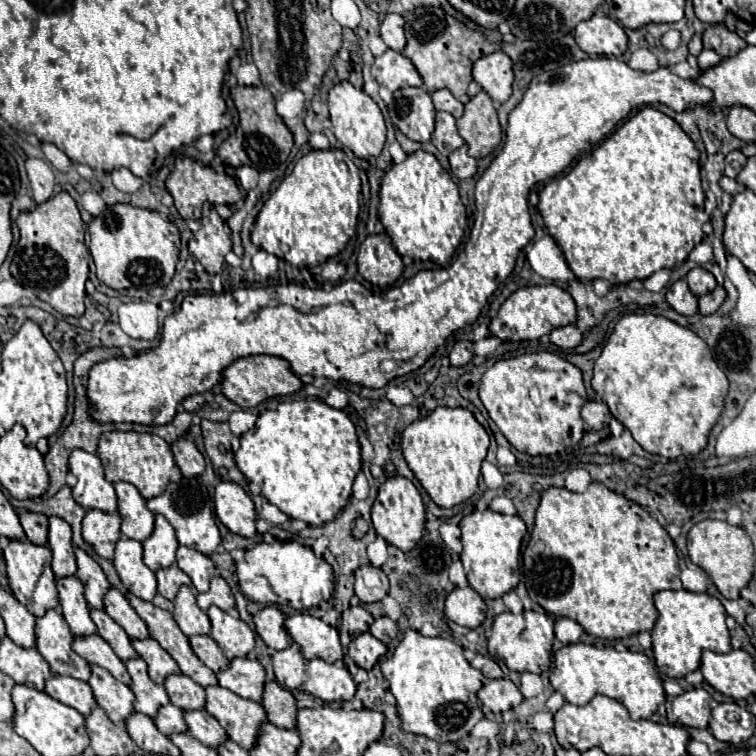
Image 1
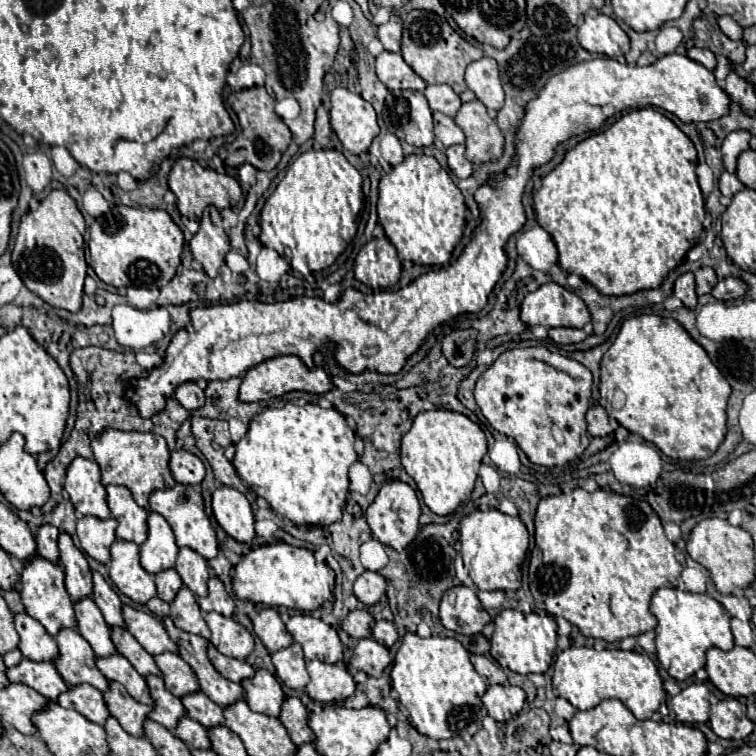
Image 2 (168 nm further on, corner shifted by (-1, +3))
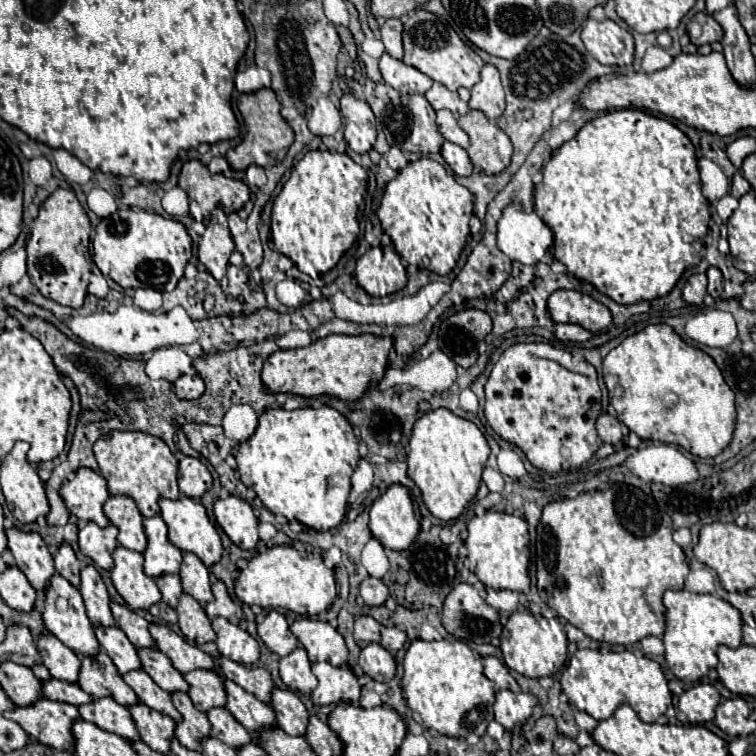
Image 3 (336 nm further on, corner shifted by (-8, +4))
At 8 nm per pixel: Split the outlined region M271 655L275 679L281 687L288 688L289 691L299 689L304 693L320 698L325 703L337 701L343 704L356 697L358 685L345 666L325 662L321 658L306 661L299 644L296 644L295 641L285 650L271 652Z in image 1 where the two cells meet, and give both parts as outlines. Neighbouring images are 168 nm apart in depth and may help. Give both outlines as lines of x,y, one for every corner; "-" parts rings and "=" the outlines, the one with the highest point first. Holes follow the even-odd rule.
294,641
285,650
271,652
271,655
275,679
280,686
289,691
301,690
307,681
307,674
306,659
299,644
=
321,658
306,661
307,681
301,691
320,698
325,703
344,703
356,697
358,685
349,670
341,664
325,662

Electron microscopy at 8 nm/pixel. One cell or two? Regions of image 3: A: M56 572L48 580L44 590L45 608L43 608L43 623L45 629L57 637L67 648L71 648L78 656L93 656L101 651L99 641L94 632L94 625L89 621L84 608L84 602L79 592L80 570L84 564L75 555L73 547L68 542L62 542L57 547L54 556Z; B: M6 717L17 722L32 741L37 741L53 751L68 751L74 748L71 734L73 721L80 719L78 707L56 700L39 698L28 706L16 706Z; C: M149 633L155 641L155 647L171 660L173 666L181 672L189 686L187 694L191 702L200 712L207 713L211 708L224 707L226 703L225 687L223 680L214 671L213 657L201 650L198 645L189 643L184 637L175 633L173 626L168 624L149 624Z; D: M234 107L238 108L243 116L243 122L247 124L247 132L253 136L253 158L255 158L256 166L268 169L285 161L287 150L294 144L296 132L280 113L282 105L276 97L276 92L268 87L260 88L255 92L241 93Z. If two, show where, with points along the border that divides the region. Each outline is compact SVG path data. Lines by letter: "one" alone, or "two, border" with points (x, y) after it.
A: two, border (56, 572), (58, 571), (77, 587)
B: one
C: two, border (213, 671), (197, 667), (182, 674)
D: one

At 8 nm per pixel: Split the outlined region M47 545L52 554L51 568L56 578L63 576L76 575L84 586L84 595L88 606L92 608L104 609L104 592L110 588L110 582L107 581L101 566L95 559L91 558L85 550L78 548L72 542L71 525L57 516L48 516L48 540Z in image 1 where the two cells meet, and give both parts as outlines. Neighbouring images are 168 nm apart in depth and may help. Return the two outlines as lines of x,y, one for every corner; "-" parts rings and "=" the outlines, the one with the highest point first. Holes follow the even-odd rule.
48,516
47,545
52,554
51,568
56,578
75,575
76,561
71,525
57,516
=
74,547
76,571
75,575
84,586
84,595
88,606
104,609
104,592
110,588
101,566
95,559
91,558
85,550

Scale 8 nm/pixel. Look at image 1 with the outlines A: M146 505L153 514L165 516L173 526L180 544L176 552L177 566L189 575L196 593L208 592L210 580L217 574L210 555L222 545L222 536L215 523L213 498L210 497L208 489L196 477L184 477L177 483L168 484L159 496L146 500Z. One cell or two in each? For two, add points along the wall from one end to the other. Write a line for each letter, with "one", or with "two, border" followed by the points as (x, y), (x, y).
A: two, border (180, 545), (183, 544), (198, 549), (209, 556)

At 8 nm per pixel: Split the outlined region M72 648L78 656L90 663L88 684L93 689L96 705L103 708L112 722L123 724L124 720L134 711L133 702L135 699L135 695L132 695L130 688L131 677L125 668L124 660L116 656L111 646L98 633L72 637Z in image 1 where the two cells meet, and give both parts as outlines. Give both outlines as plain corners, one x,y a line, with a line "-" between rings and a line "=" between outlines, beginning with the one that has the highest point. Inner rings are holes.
98,633
72,637
72,648
88,663
105,668
126,686
131,685
131,677
125,668
124,660
116,656
111,646
=
90,664
88,684
93,689
96,705
103,708
112,722
123,724
134,711
135,695
132,695
130,686
117,680
105,668

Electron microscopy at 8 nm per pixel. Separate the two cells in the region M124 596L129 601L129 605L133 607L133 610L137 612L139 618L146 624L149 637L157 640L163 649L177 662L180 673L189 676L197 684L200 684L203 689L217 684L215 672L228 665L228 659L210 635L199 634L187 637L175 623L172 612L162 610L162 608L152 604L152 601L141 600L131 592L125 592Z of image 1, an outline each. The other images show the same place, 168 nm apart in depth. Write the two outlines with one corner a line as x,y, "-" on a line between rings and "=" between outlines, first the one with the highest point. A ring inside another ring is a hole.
131,592
124,595
129,605
137,612
137,615
147,626
149,637
157,640
164,650
177,662
180,673
189,676
200,684
203,689
217,684
215,672
207,668
193,652
189,645
188,637
175,623
173,613
162,610
152,601
141,600
=
199,634
188,636
188,639
195,656
197,656
207,668
213,670
213,672
218,672
228,665
228,659
210,635

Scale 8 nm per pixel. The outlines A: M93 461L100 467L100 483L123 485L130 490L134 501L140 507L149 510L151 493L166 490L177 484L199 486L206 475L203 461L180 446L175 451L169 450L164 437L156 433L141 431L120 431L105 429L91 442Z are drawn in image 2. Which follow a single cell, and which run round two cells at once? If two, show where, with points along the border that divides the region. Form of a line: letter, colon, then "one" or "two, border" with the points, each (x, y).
A: two, border (171, 451), (168, 459), (168, 468), (176, 484)

